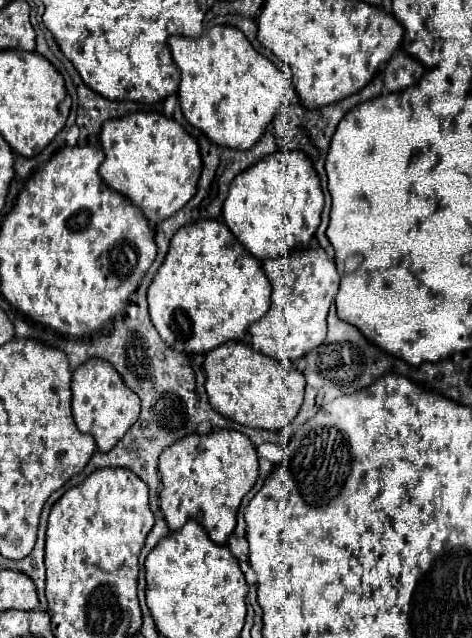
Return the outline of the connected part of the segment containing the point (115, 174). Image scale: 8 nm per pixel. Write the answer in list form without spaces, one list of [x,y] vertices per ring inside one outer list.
[[[132,112],[106,120],[100,144],[106,152],[106,160],[100,166],[102,180],[142,208],[152,226],[170,218],[194,196],[202,170],[200,144],[174,118],[158,112]]]

